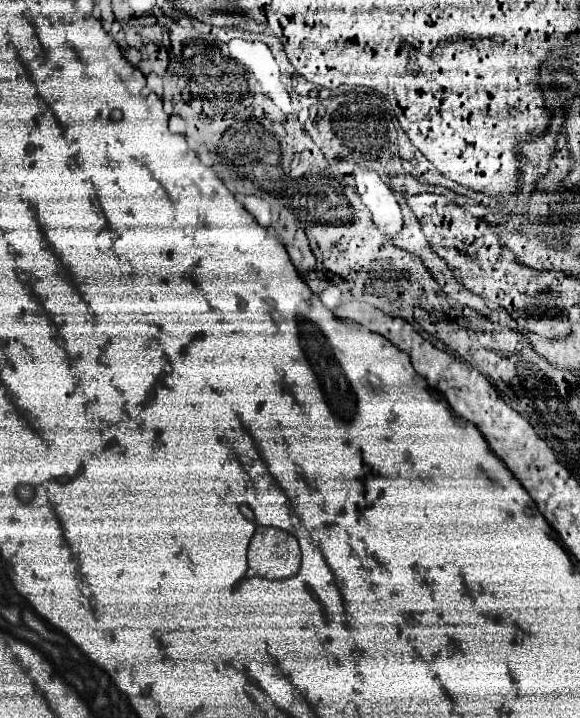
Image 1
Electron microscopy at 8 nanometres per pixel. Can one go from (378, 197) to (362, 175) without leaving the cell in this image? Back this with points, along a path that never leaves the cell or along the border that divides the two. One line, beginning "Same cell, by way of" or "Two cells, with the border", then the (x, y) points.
Same cell, by way of (378, 196)

